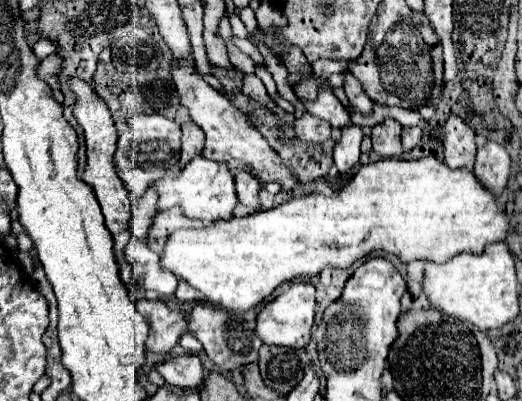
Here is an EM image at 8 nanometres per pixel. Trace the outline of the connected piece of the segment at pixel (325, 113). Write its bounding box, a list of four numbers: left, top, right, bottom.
[300,88,350,128]

